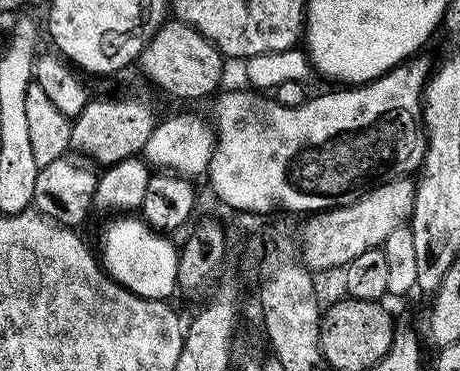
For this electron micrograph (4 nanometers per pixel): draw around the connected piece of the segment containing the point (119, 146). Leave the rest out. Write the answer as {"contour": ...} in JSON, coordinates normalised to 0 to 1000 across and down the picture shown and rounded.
{"contour":[[[265,253],[259,264],[204,259],[183,302],[174,302],[174,313],[165,313],[152,332],[152,404],[228,453],[261,431],[307,418],[346,326],[346,310],[335,310],[333,280],[317,264],[298,264],[291,253]]]}

